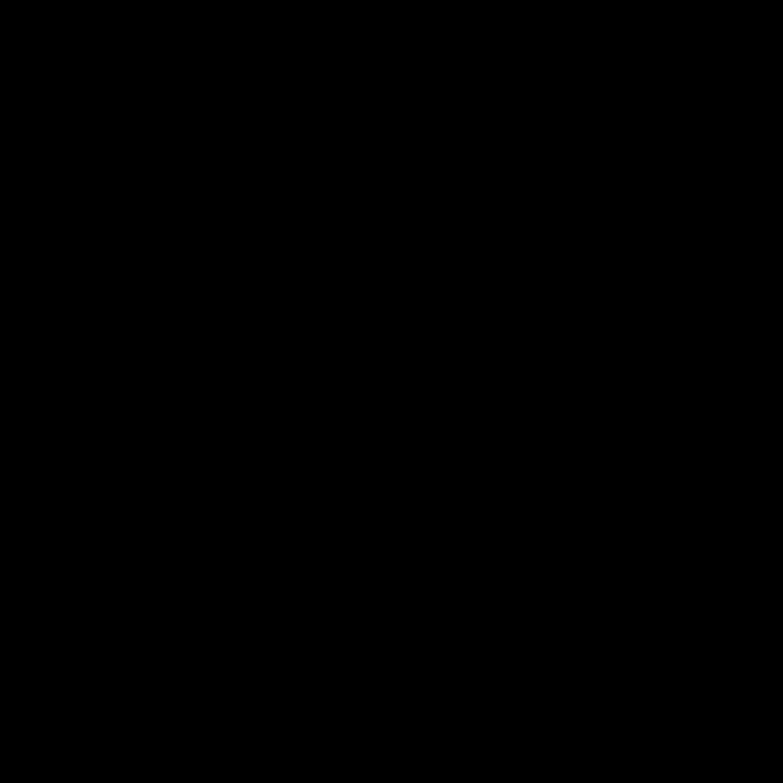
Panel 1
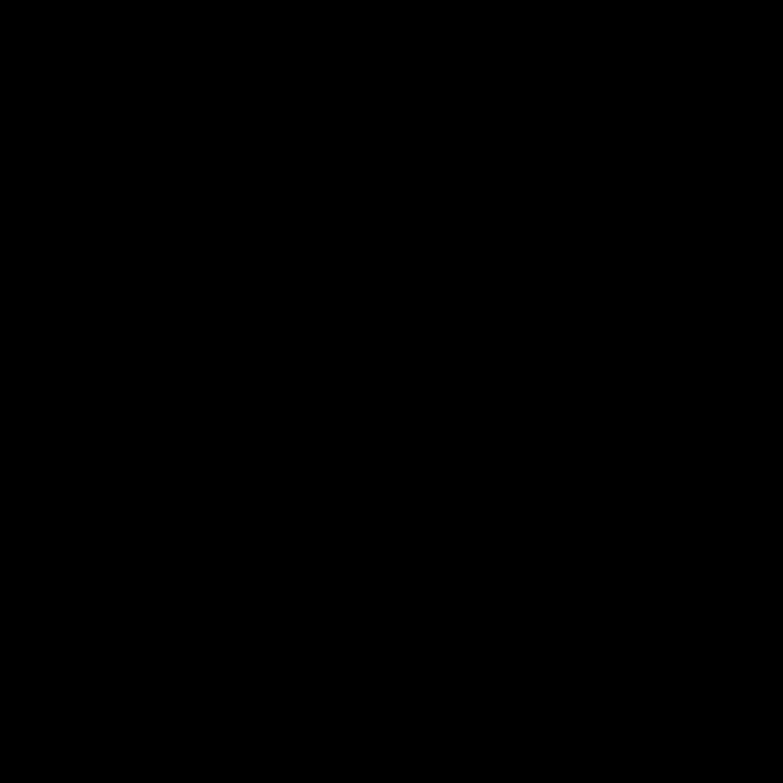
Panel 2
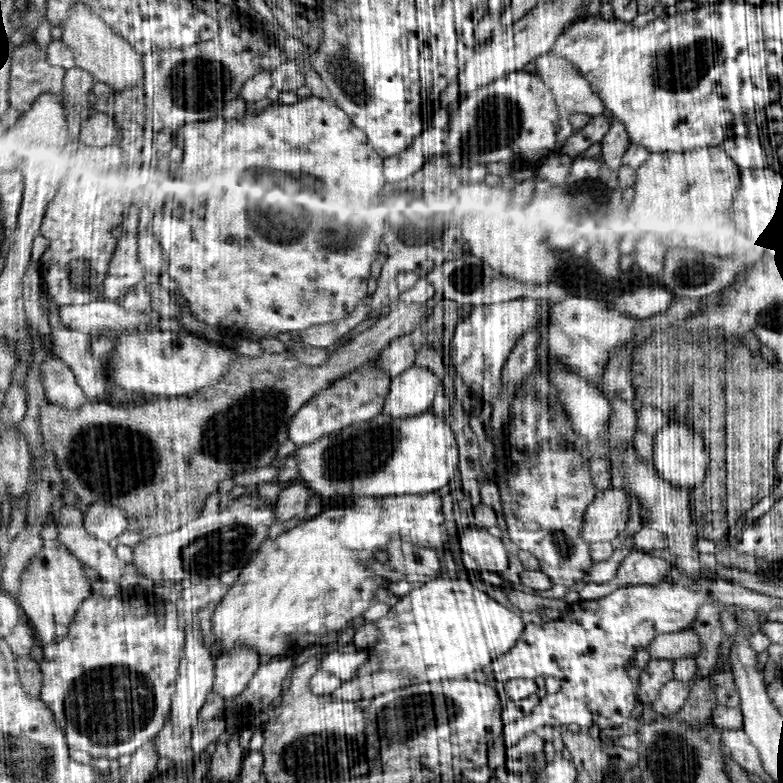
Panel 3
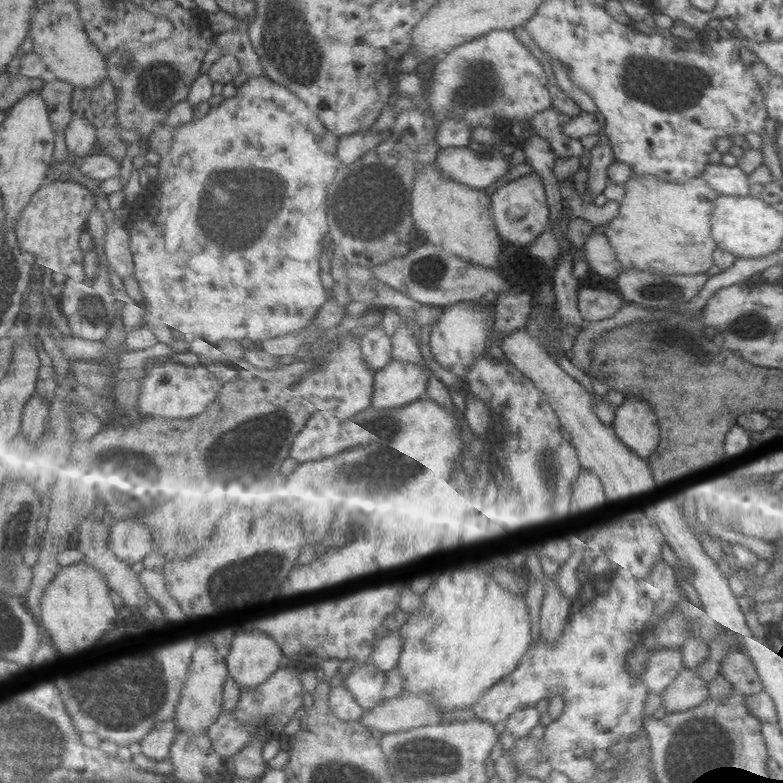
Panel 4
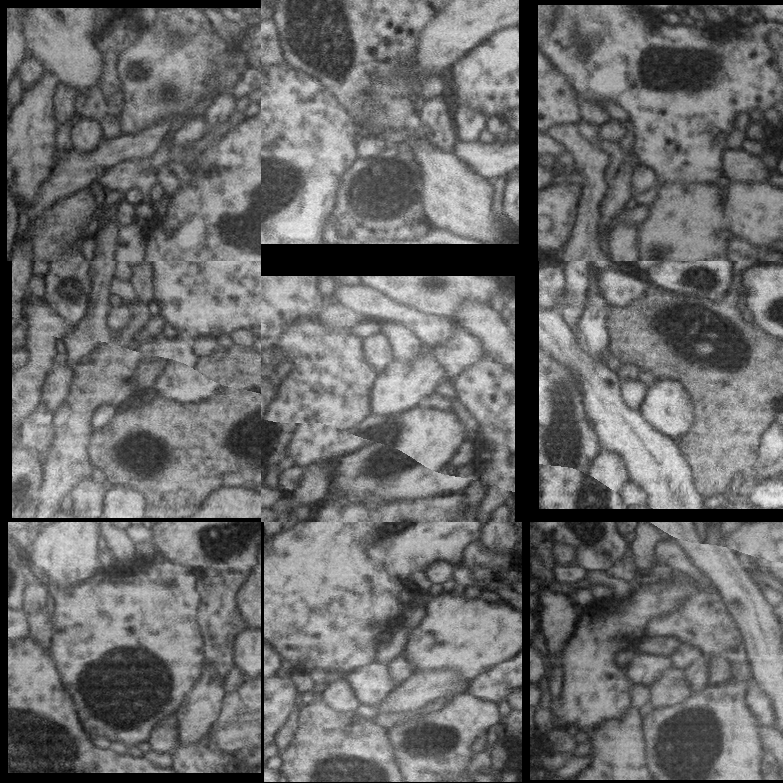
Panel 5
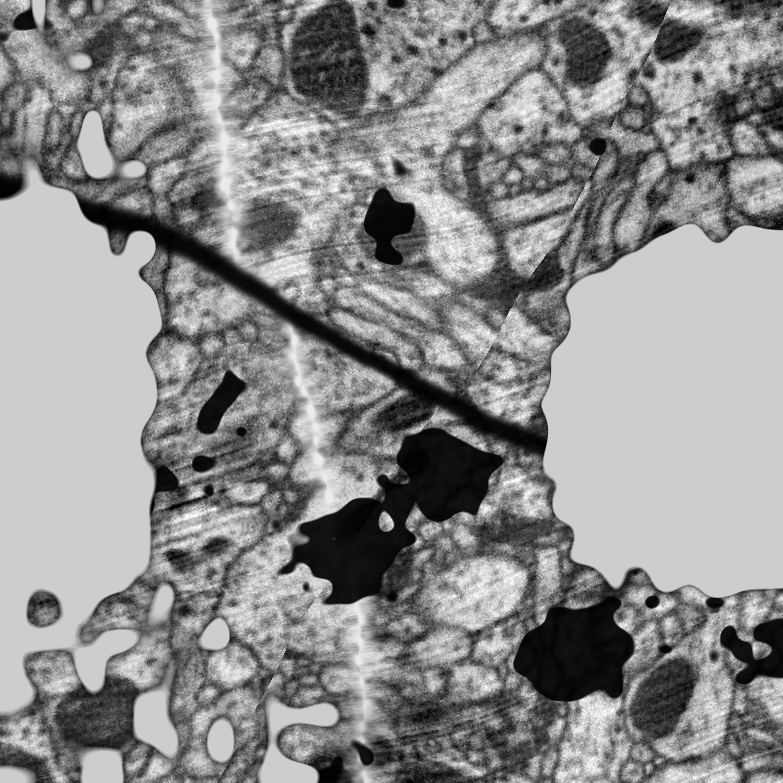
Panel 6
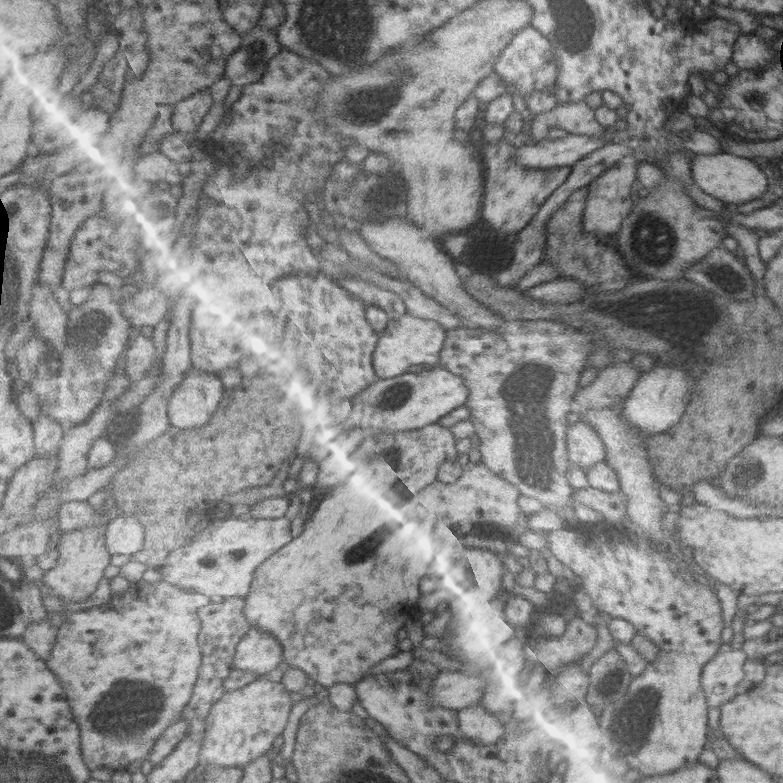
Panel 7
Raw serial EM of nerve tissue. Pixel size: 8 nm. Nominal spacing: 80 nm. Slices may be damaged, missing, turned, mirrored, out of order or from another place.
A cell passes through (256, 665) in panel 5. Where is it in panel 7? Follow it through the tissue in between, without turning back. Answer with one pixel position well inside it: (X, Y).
(258, 653)

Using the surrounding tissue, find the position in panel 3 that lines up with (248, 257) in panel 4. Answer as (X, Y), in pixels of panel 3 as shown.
(298, 251)

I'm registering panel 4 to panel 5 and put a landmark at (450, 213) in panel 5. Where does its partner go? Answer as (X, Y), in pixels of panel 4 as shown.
(437, 225)

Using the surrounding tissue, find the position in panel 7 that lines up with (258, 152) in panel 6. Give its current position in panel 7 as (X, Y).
(261, 114)

